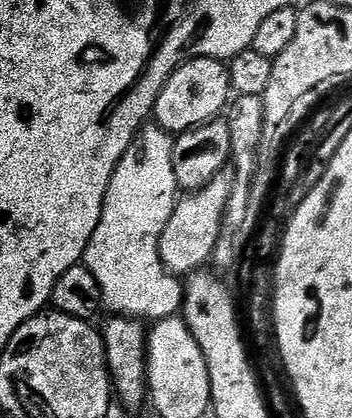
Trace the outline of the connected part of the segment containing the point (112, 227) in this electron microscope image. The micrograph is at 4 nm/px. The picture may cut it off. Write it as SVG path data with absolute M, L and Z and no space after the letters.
M157 126L143 127L134 137L132 146L128 146L124 158L120 158L112 174L100 222L86 247L85 266L92 270L92 278L100 282L105 311L115 316L133 316L143 322L150 322L155 318L181 313L183 281L173 276L160 258L160 234L164 234L164 226L168 226L168 218L172 218L172 210L180 196L172 166L174 141L175 137L171 133Z

